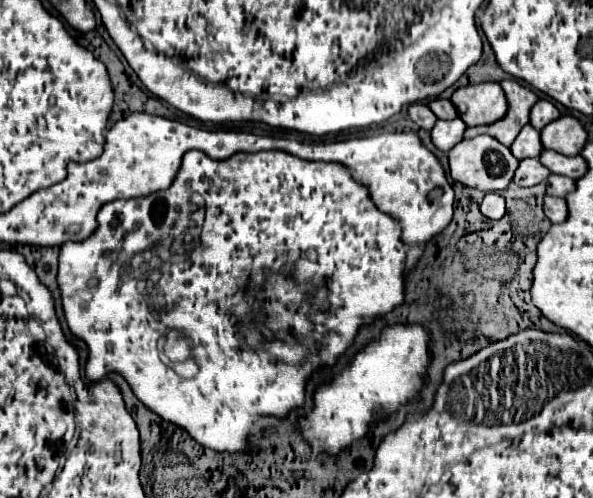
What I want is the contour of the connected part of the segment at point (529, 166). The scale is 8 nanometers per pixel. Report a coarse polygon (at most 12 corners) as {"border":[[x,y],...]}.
{"border":[[521,159],[513,181],[521,187],[541,183],[549,171],[537,159]]}

